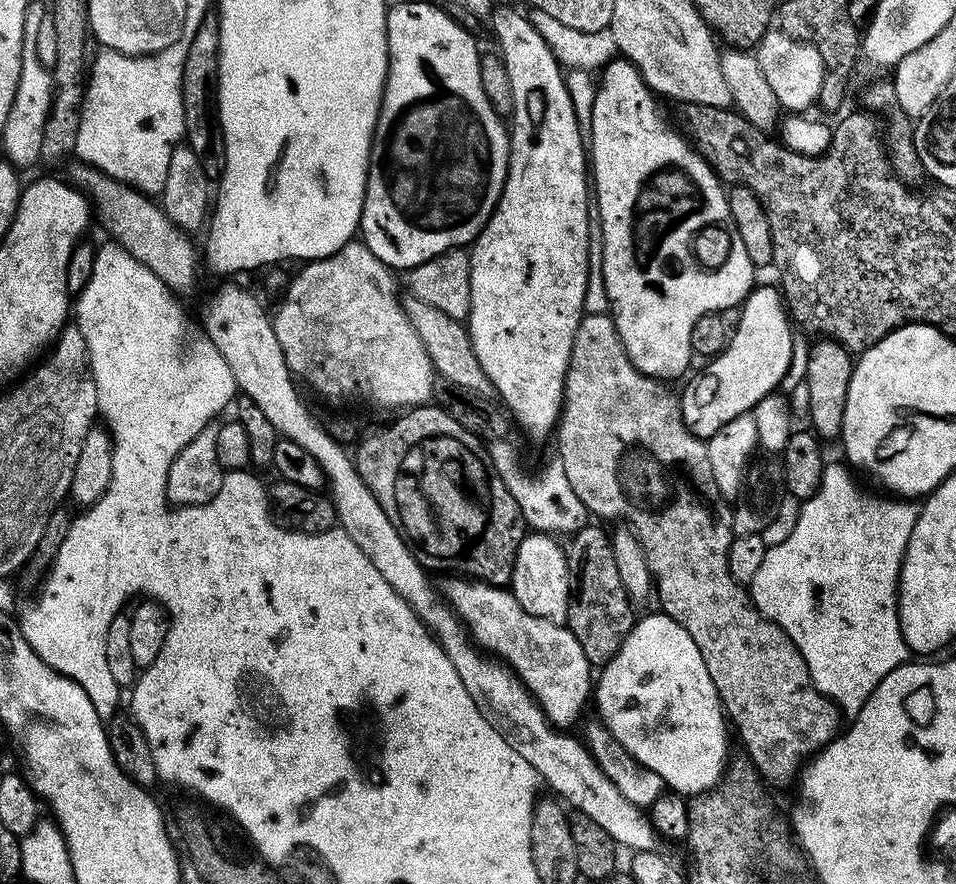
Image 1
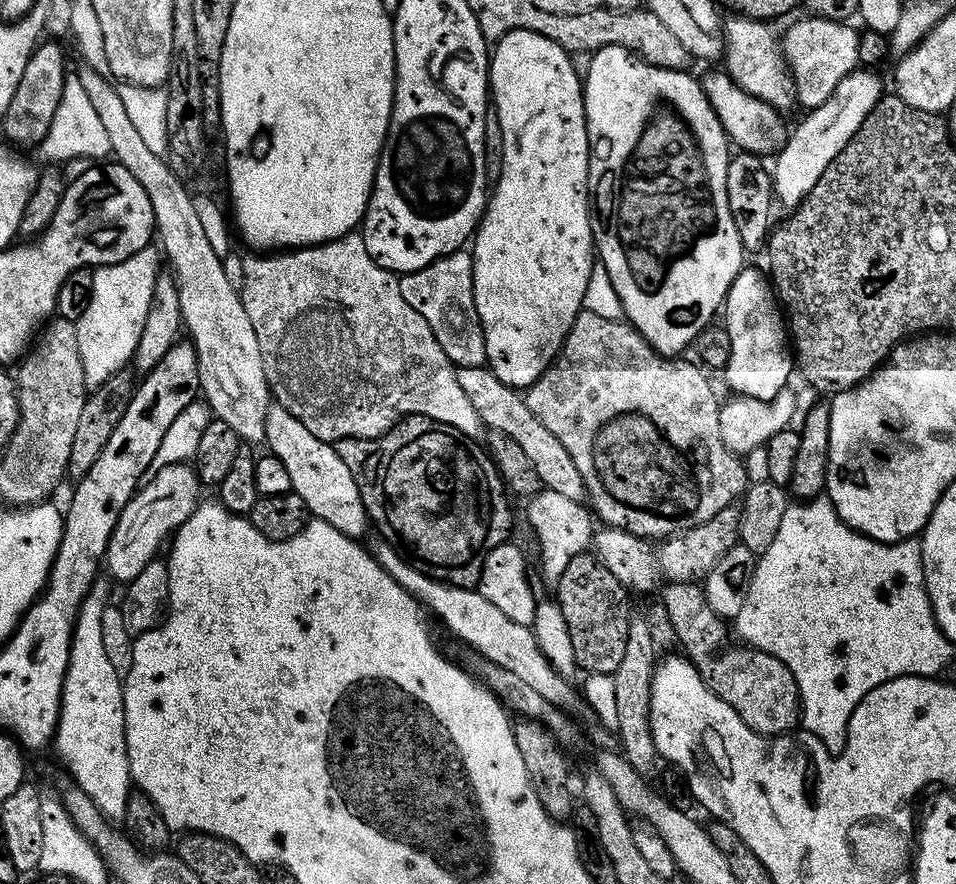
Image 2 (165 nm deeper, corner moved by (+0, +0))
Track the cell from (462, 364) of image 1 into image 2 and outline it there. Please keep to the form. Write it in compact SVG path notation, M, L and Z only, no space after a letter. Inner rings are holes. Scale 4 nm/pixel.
M487 366L483 368L457 368L456 381L458 386L462 386L462 391L466 393L466 399L473 404L474 411L478 413L478 418L484 423L485 429L501 432L506 434L506 438L518 442L518 447L525 452L526 459L534 466L541 485L545 489L579 501L583 501L587 497L586 482L582 482L582 474L578 474L578 466L574 466L574 458L570 458L566 446L562 446L562 442L558 442L558 437L532 413L530 406L526 406L523 395L517 389L506 386L506 382L502 382L502 378L498 378L498 374L494 374L492 369Z

